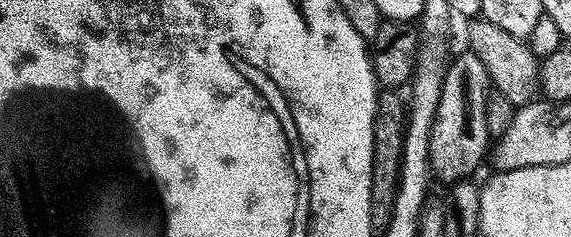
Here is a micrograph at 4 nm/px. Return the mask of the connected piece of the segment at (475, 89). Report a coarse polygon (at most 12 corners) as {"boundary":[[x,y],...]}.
{"boundary":[[479,55],[448,62],[429,136],[436,180],[486,160],[490,88]]}

